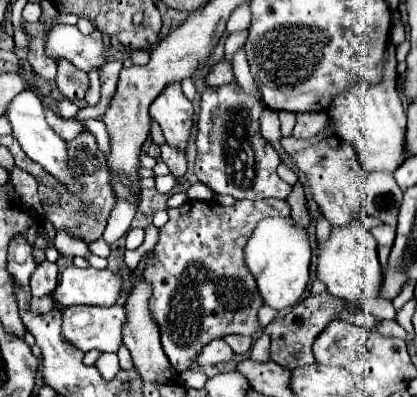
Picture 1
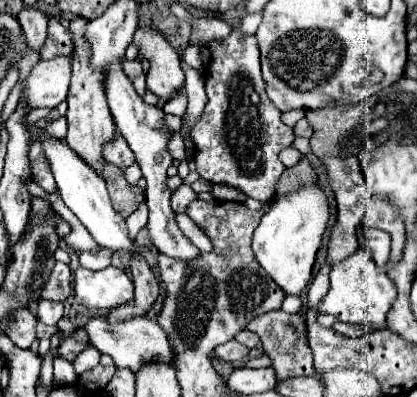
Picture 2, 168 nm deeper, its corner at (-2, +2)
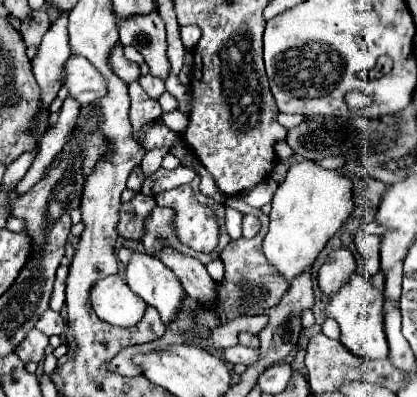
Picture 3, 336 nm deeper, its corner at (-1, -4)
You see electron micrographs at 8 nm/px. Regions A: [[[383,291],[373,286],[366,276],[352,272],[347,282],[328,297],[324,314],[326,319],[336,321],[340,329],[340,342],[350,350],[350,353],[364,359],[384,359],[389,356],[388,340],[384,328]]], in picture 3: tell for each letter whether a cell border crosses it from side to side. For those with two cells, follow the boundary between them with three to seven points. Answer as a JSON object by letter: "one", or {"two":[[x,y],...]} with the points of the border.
{"A":"one"}

